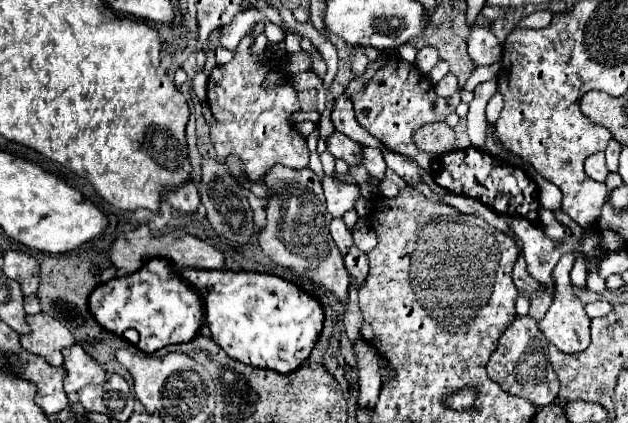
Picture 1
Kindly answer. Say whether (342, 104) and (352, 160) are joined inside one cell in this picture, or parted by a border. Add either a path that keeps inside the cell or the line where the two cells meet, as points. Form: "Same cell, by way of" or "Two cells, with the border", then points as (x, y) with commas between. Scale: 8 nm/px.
Two cells, with the border (336, 131), (349, 135), (353, 140), (355, 140), (355, 142), (359, 142), (359, 144), (362, 144), (363, 146)

